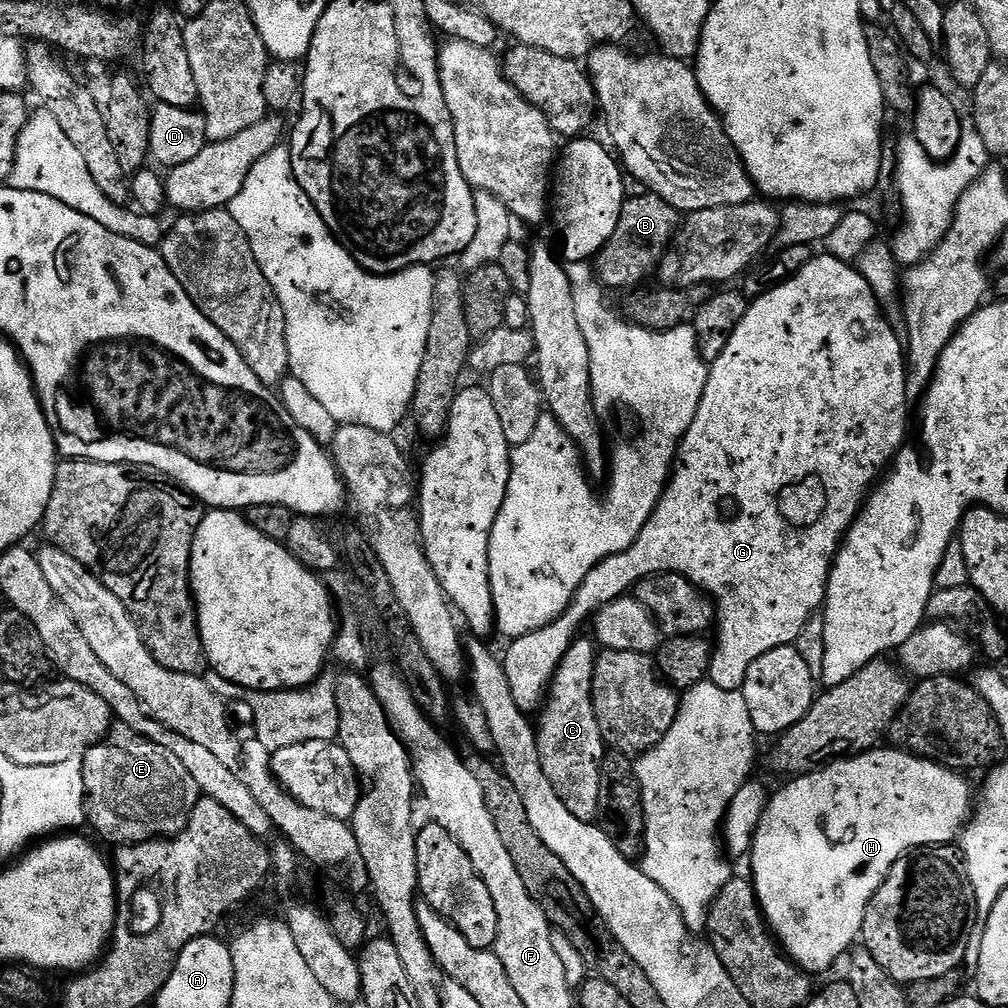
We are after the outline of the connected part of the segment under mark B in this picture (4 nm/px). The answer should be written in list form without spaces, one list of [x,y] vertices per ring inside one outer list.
[[[651,194],[643,195],[629,195],[625,199],[614,234],[594,257],[595,279],[605,289],[632,288],[640,283],[643,285],[643,280],[659,269],[664,253],[669,251],[671,244],[668,243],[671,242],[672,235],[681,231],[681,213],[674,206],[670,206],[670,202]]]

